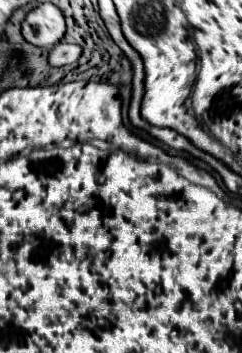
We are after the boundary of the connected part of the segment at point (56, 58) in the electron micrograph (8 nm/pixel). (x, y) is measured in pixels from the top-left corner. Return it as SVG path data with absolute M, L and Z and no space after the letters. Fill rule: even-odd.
M59 42L57 46L51 48L49 52L49 64L51 66L67 66L79 60L83 48L79 44L67 44L67 42Z

